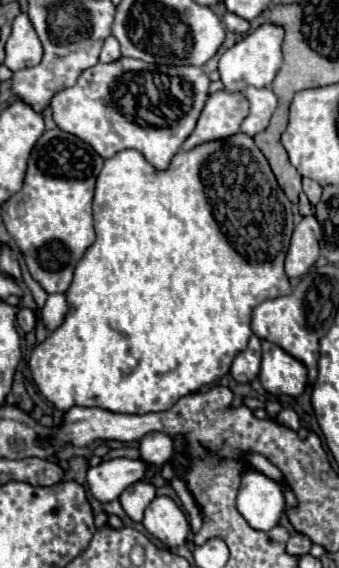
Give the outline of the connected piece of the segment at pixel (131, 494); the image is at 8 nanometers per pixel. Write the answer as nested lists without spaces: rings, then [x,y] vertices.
[[[140,480],[138,484],[132,484],[120,494],[120,504],[134,522],[140,522],[146,506],[154,500],[154,496],[156,496],[156,486],[150,480]]]

